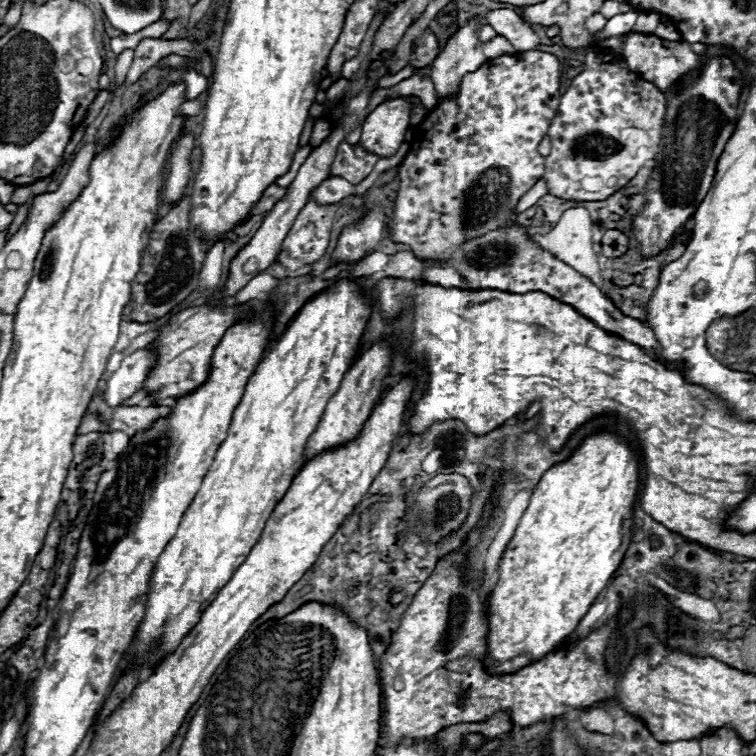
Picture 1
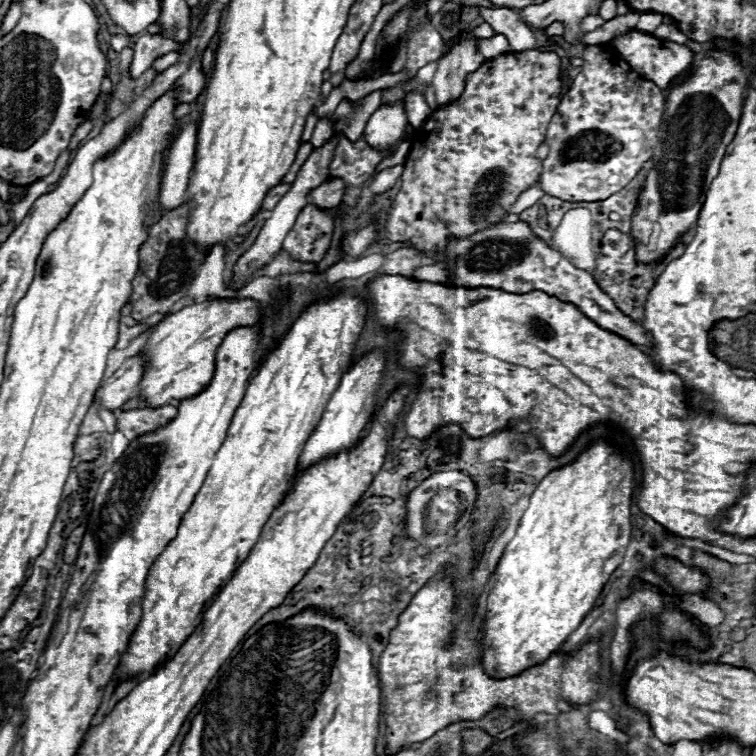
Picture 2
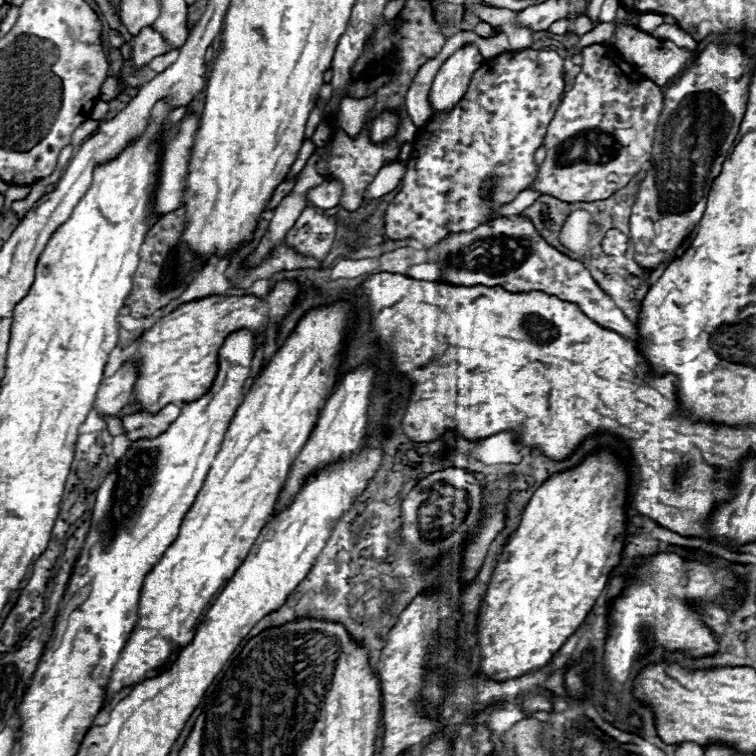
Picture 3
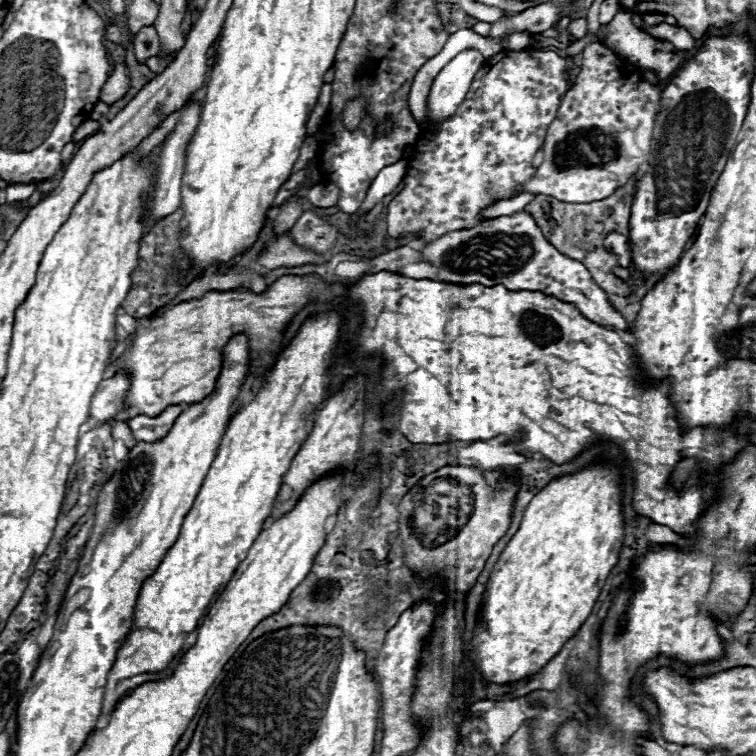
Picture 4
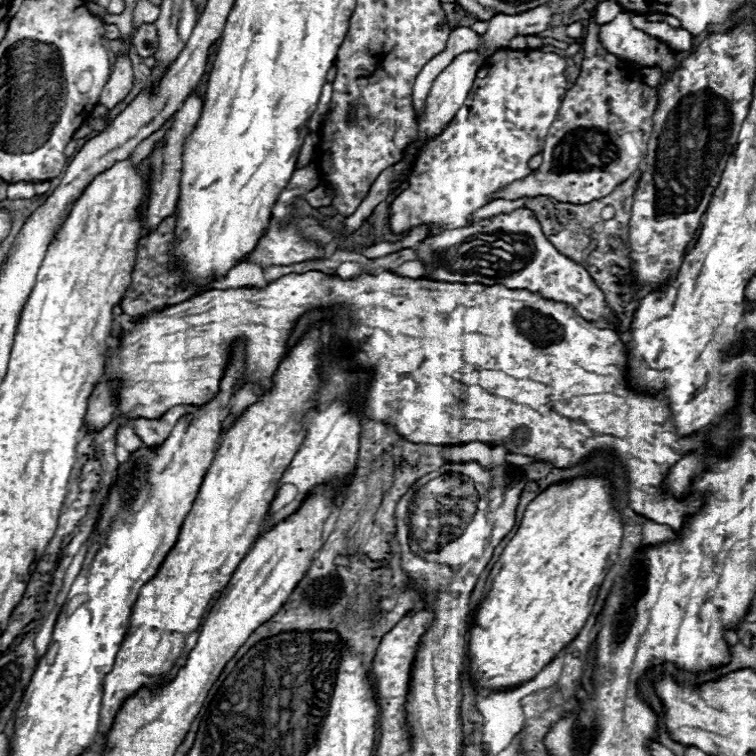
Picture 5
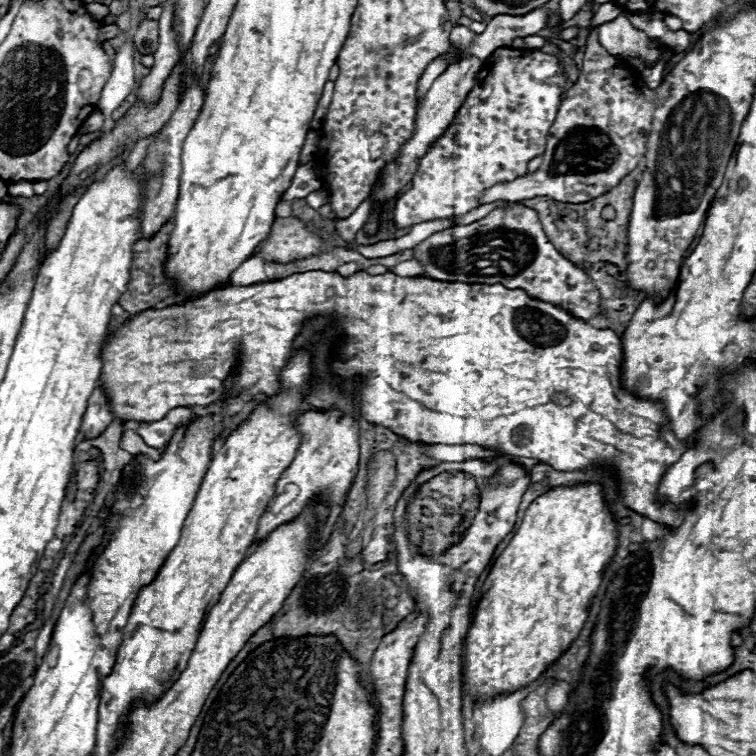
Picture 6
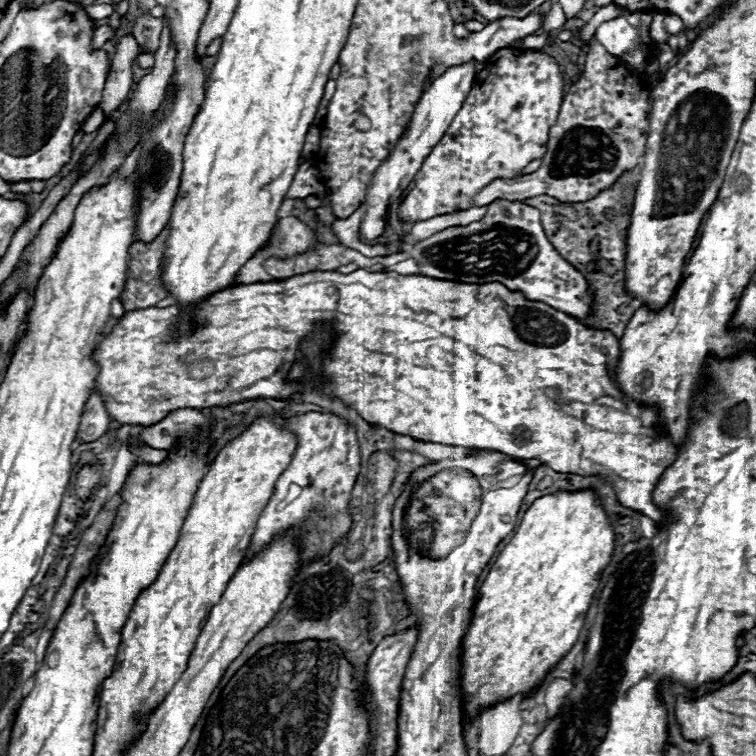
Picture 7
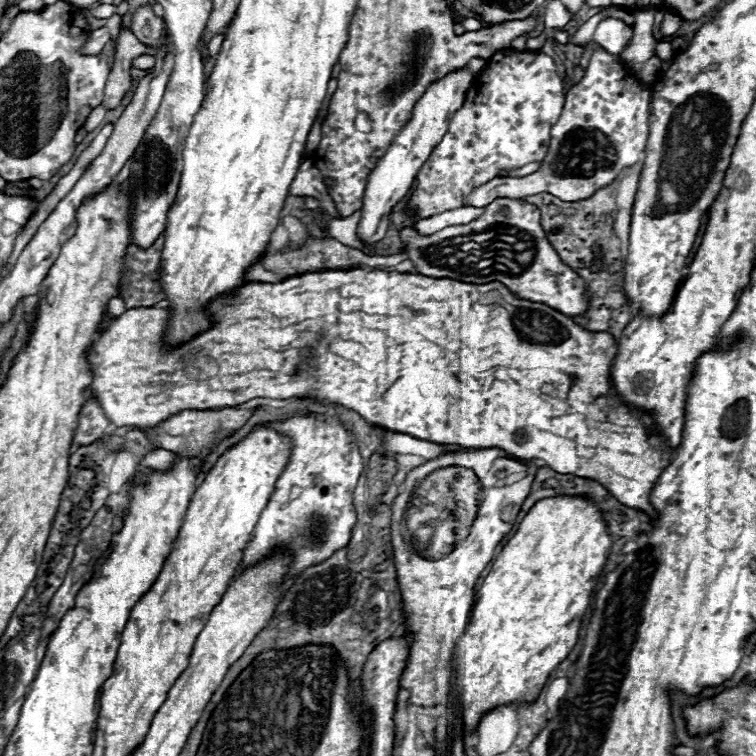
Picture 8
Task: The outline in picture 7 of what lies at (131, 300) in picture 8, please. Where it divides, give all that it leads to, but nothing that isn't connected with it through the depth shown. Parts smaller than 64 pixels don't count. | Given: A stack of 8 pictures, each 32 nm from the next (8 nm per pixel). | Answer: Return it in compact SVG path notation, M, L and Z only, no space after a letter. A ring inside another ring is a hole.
M166 226L158 234L158 238L150 244L134 242L130 246L128 278L124 284L124 292L120 294L124 310L152 308L168 296L168 292L162 284L162 278L160 278L162 254L164 254L168 230L170 230L170 226Z

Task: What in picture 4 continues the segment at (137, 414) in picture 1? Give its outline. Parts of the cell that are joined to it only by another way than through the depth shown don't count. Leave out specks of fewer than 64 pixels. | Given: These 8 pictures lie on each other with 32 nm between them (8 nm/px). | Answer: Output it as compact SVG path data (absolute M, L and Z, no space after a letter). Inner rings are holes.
M184 404L178 406L170 406L166 408L160 416L156 418L148 418L148 416L136 416L128 420L128 426L132 428L132 434L136 440L142 442L156 442L160 438L164 438L164 434L168 434L168 430L172 428L172 424L176 422L176 418L182 414Z

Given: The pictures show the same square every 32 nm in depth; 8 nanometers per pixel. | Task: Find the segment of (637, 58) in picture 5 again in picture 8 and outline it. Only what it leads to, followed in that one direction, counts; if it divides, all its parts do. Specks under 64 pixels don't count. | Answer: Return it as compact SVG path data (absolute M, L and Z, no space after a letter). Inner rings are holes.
M606 18L596 26L592 40L596 44L600 44L604 50L608 50L610 54L618 56L630 44L632 34L634 34L634 30L628 24L624 24L622 20Z

